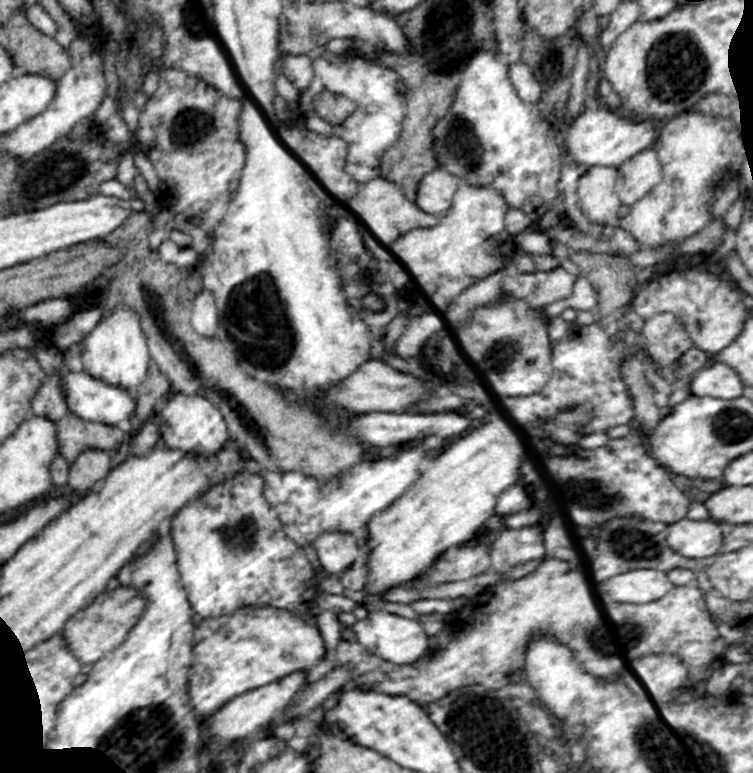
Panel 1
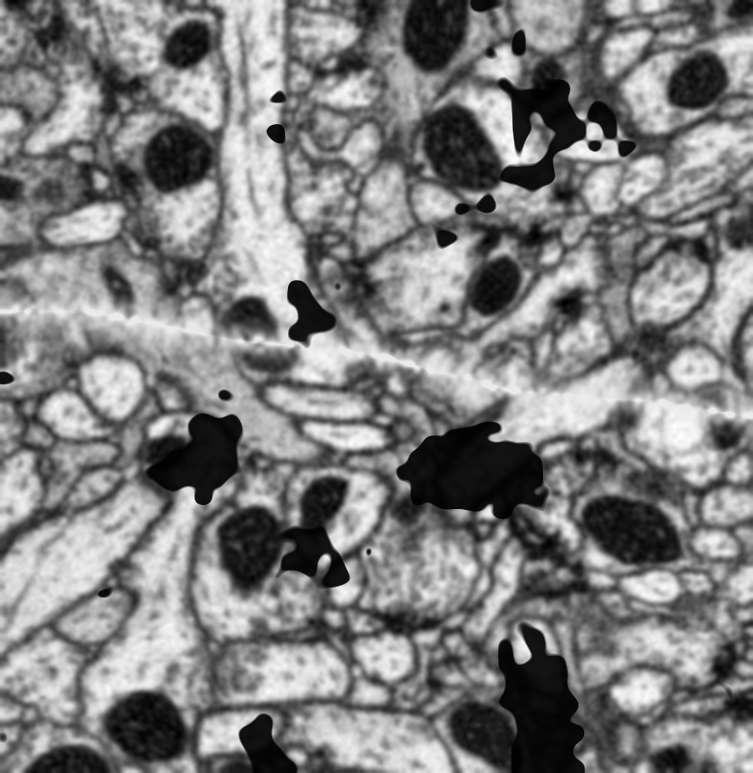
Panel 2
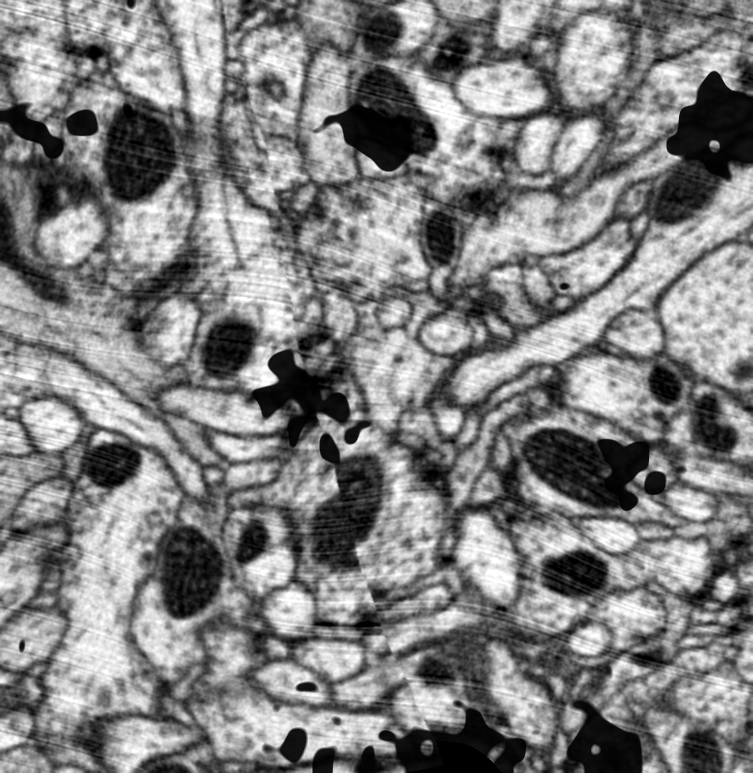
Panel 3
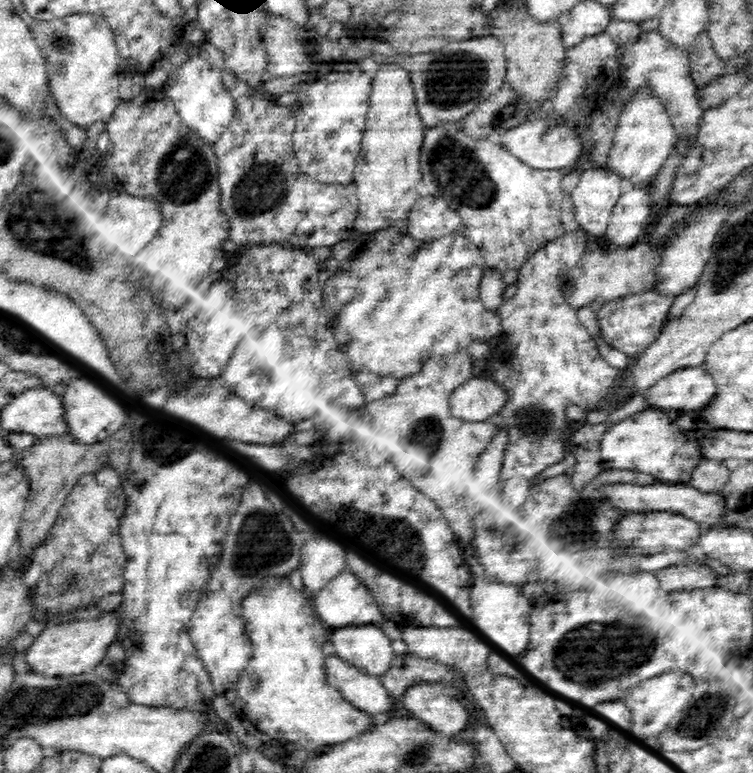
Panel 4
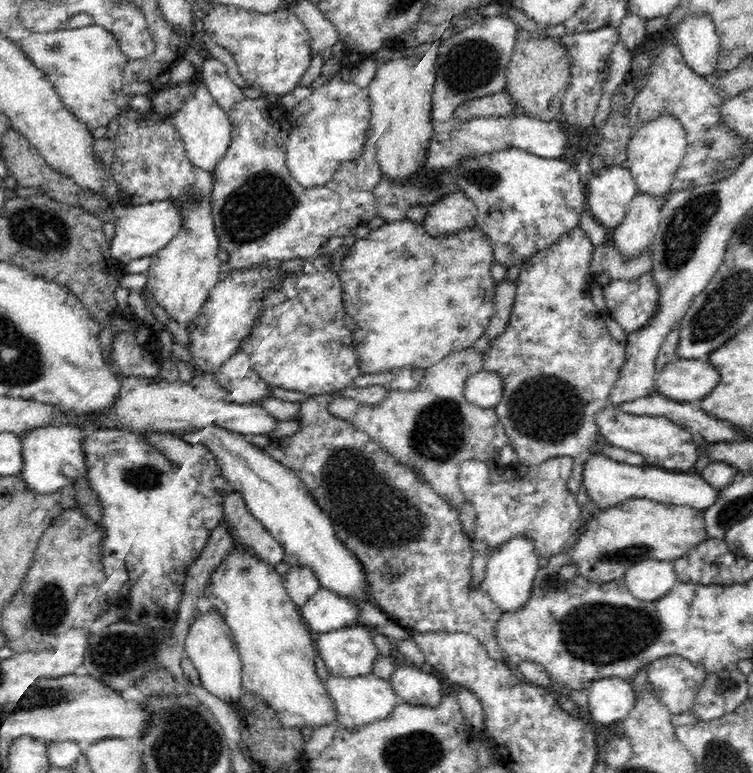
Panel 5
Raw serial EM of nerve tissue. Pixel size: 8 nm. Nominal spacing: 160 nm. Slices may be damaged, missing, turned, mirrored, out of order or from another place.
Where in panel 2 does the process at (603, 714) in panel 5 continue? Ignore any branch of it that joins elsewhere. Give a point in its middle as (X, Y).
(637, 691)

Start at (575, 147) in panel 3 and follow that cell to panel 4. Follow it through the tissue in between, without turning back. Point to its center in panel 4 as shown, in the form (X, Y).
(631, 218)

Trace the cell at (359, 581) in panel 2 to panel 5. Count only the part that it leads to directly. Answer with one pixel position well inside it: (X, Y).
(326, 611)

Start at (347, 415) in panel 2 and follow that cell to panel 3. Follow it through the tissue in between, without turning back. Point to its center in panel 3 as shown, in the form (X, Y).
(230, 413)

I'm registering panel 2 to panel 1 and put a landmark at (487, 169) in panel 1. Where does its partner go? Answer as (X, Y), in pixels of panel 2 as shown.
(486, 159)

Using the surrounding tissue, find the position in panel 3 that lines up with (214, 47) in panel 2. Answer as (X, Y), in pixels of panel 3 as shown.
(162, 14)

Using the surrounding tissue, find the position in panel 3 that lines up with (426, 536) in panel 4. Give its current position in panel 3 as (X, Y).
(380, 473)

